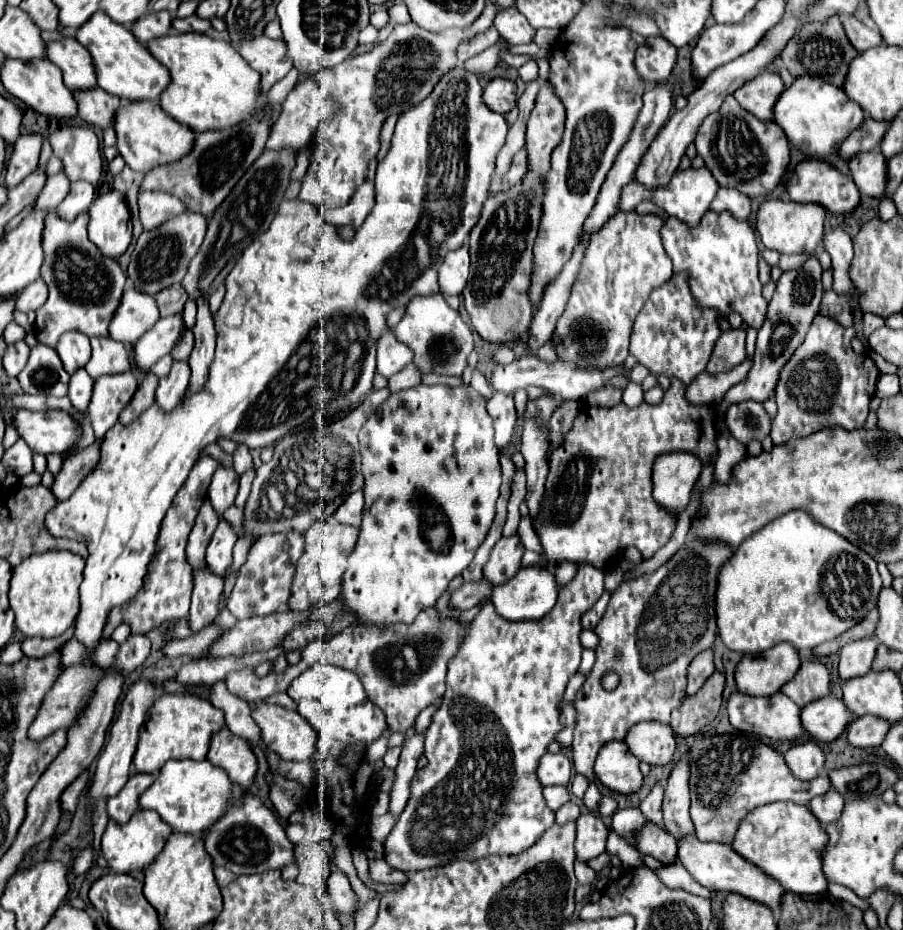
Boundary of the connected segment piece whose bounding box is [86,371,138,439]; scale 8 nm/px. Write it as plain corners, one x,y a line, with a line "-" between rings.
132,371
98,377
94,381
92,401
86,413
98,439
104,437
104,433
118,421
118,413
128,405
136,389
138,389
138,381

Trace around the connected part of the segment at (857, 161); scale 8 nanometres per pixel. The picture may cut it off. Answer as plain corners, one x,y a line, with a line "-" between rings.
866,151
854,155
850,161
850,173
862,195
884,199
886,189
886,159
880,151

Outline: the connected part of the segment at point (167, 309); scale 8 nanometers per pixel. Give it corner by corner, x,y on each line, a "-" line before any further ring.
172,285
172,287
162,289
160,293
156,293
154,299
156,299
156,303
158,303
160,317
168,317
168,315
172,315
172,313
182,313
188,295
184,293
182,285

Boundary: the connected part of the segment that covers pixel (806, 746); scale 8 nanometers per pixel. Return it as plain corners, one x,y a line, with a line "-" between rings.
808,741
808,743
802,743
802,745
790,747
784,755
784,761
788,763
790,773
796,779
810,781
810,779
818,777
822,767
824,767
824,753
816,743

